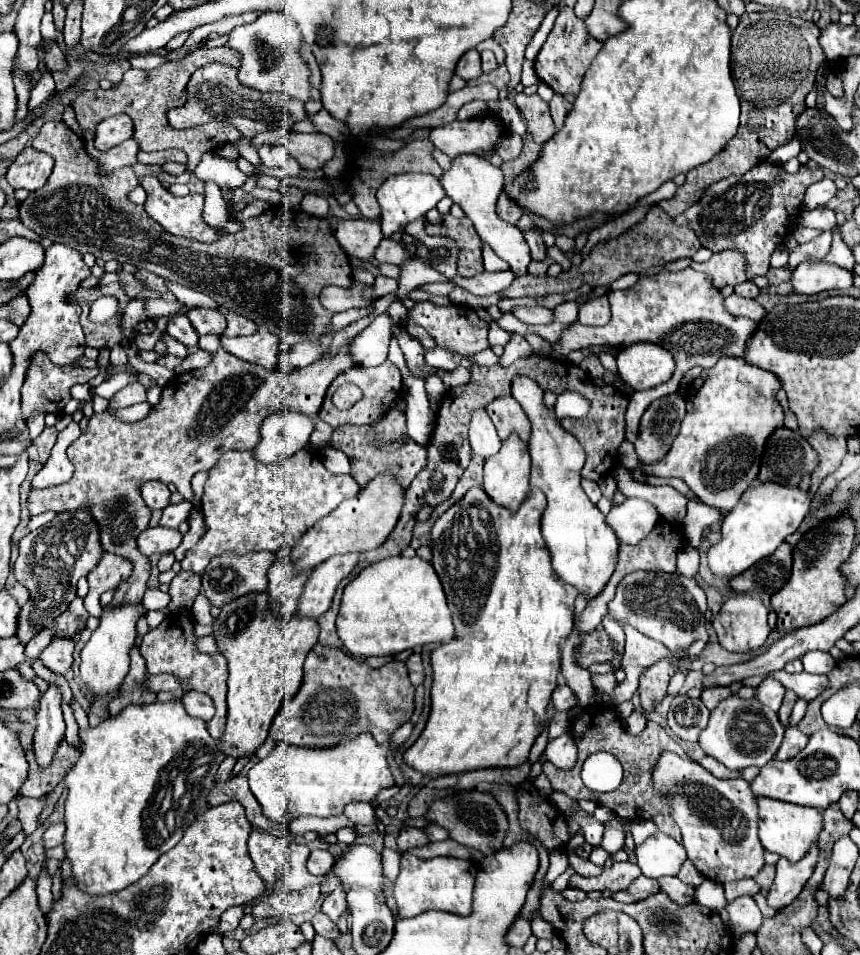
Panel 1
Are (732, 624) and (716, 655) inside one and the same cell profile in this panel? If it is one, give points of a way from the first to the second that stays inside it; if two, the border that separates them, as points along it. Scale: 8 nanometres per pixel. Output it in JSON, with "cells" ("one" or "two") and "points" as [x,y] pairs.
{"cells":"two","points":[[717,642],[723,649],[725,649],[725,651],[731,653],[757,654]]}

